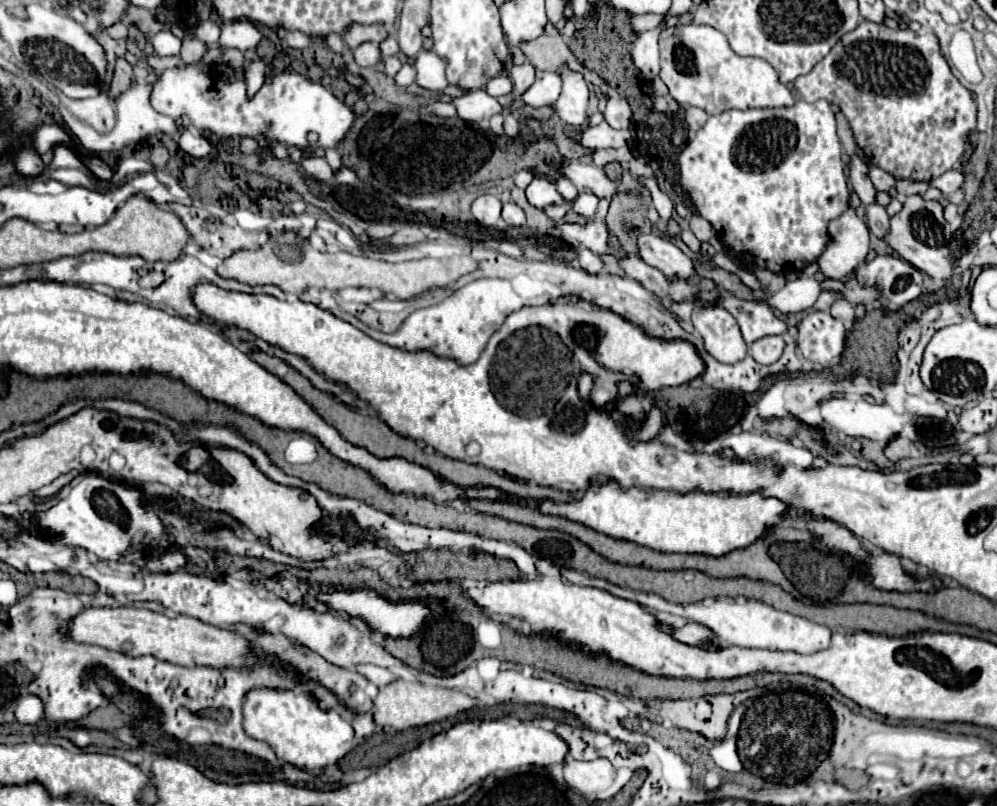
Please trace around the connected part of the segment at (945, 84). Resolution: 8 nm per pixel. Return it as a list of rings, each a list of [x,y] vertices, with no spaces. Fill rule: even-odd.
[[[861,21],[857,25],[857,29],[845,33],[845,37],[841,37],[841,41],[837,41],[837,45],[807,73],[807,75],[801,75],[795,79],[795,89],[797,89],[797,95],[805,101],[817,101],[817,99],[825,99],[833,105],[837,105],[841,109],[841,113],[847,117],[849,125],[851,125],[851,131],[853,131],[853,137],[857,141],[857,147],[859,147],[859,153],[863,155],[863,159],[869,163],[869,165],[875,165],[875,167],[881,167],[883,171],[887,171],[889,175],[893,175],[895,179],[913,179],[913,181],[931,181],[939,175],[943,175],[947,169],[951,169],[963,155],[965,151],[965,139],[975,133],[975,121],[977,121],[977,103],[973,101],[973,95],[969,89],[965,89],[957,77],[951,73],[945,57],[941,55],[941,49],[939,49],[939,39],[937,35],[931,31],[931,29],[921,29],[919,33],[911,31],[911,29],[889,29],[887,25],[877,25],[877,23],[871,23],[871,21]]]

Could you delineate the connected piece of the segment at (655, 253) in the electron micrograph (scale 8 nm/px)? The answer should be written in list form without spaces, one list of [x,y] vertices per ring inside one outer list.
[[[635,231],[635,235],[637,235],[639,257],[647,265],[659,269],[667,277],[677,277],[677,279],[685,279],[685,281],[691,279],[693,275],[697,275],[697,269],[693,265],[691,257],[687,257],[671,241],[659,237],[655,233]]]

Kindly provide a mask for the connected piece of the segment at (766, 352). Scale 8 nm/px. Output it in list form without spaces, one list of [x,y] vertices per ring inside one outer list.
[[[781,335],[763,337],[751,345],[751,357],[761,365],[771,365],[781,357],[783,349],[785,349],[785,341]]]

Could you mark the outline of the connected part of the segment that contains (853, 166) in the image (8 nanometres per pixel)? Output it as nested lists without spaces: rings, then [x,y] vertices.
[[[851,155],[849,179],[851,179],[851,185],[853,185],[853,189],[859,195],[863,205],[875,203],[875,193],[877,193],[869,175],[867,175],[867,171],[869,171],[869,165],[859,155]]]

